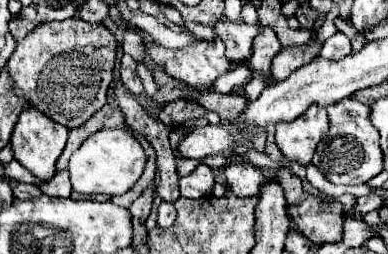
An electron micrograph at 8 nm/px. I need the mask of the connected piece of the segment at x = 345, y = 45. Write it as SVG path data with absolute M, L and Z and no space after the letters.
M337 32L323 42L319 56L327 58L327 60L343 60L349 52L351 52L349 38L343 32Z

